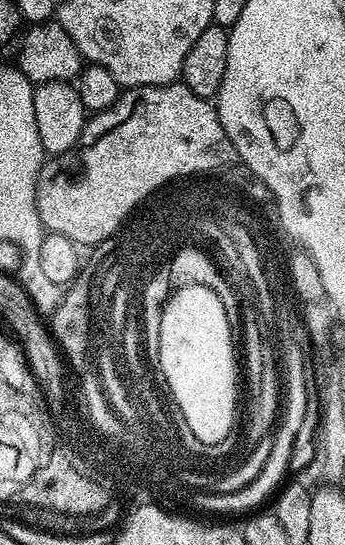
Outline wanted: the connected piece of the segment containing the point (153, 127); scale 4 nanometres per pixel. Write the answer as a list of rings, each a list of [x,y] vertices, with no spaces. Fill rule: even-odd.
[[[181,82],[120,91],[117,102],[113,102],[111,108],[96,112],[88,119],[75,147],[59,156],[51,156],[44,163],[35,187],[37,214],[47,232],[64,235],[74,245],[82,246],[87,240],[97,240],[105,230],[114,227],[119,217],[148,188],[155,187],[177,172],[189,172],[194,168],[222,163],[230,155],[230,145],[227,136],[223,134],[216,105],[210,99],[193,94],[193,90]],[[183,140],[191,143],[184,146],[181,155],[178,148]]]

